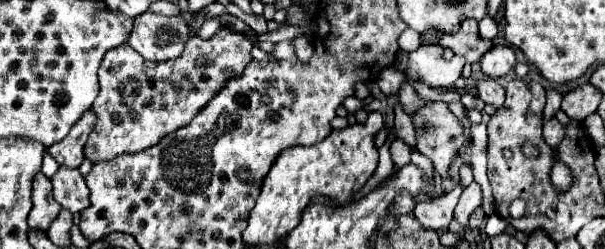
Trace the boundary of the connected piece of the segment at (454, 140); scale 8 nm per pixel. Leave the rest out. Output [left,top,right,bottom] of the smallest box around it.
[412,101,466,177]

